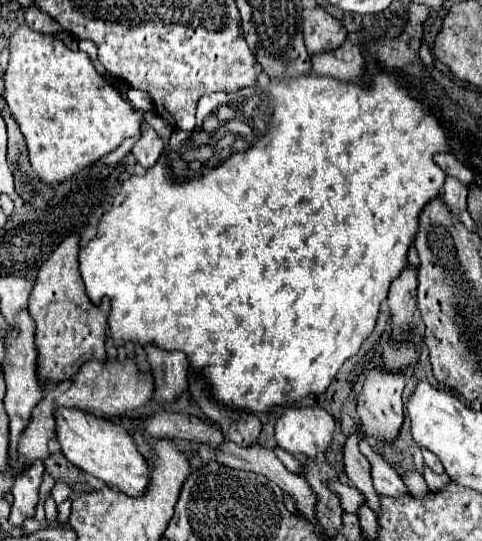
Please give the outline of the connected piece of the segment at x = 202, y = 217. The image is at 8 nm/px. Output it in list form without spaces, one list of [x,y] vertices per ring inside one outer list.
[[[369,66],[369,74],[371,74],[373,80],[371,80],[371,86],[365,86],[365,88],[359,86],[359,84],[351,84],[351,82],[345,84],[345,82],[339,82],[339,80],[333,80],[333,78],[327,78],[327,76],[323,76],[323,78],[321,76],[319,78],[315,78],[315,76],[299,76],[299,78],[285,80],[285,82],[271,80],[269,86],[263,88],[263,90],[259,90],[259,88],[245,88],[245,90],[239,90],[239,92],[233,92],[233,94],[215,92],[215,94],[207,94],[207,96],[203,96],[199,100],[199,106],[197,106],[197,126],[191,132],[173,130],[173,134],[171,134],[167,146],[163,148],[163,154],[157,160],[157,164],[153,168],[149,168],[143,178],[133,176],[127,182],[123,182],[121,194],[117,194],[113,198],[111,210],[101,218],[101,222],[97,226],[97,236],[79,252],[79,272],[81,272],[83,282],[87,284],[85,292],[87,292],[89,300],[93,304],[97,304],[97,306],[101,304],[103,298],[111,300],[109,336],[113,338],[115,348],[119,348],[119,346],[123,346],[127,342],[133,342],[133,344],[139,344],[139,346],[155,344],[157,348],[161,348],[165,352],[179,350],[179,352],[183,352],[187,356],[187,360],[191,364],[191,370],[203,378],[203,382],[211,390],[211,398],[215,402],[221,402],[223,406],[229,406],[229,408],[235,408],[235,410],[253,412],[253,414],[267,412],[273,406],[285,406],[289,402],[299,402],[301,398],[307,398],[309,394],[319,396],[319,394],[323,394],[327,390],[327,386],[335,378],[335,374],[343,366],[343,362],[347,358],[355,356],[359,352],[363,340],[373,332],[375,320],[377,320],[377,314],[379,314],[379,306],[387,298],[387,290],[389,290],[391,282],[401,274],[403,266],[407,264],[407,250],[409,250],[409,246],[415,240],[415,232],[417,232],[417,224],[419,224],[419,212],[429,202],[429,198],[433,200],[441,192],[441,186],[445,182],[445,172],[441,172],[441,168],[433,162],[433,154],[449,150],[449,140],[445,138],[447,136],[445,128],[439,124],[439,120],[431,114],[431,110],[425,104],[421,104],[419,100],[413,100],[409,96],[409,92],[401,86],[401,82],[397,78],[393,78],[391,74],[383,74],[375,66]]]

